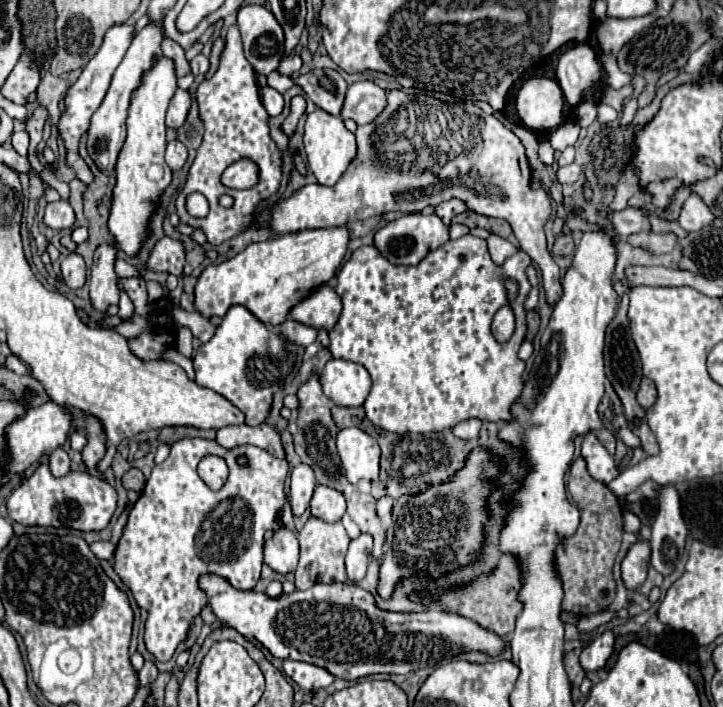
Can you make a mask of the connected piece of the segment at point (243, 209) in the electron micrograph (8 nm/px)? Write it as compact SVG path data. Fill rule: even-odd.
M236 26L228 28L226 46L224 46L224 52L220 58L220 68L212 78L204 80L198 86L196 100L198 100L200 118L202 118L206 130L204 130L204 140L198 148L196 160L190 166L188 180L186 180L180 196L176 198L176 210L178 210L178 216L184 224L190 224L194 228L204 230L210 244L220 244L228 238L234 238L236 234L242 234L250 226L250 222L254 220L256 206L278 192L280 178L282 178L282 154L280 154L276 142L270 138L268 114L260 102L258 86L256 86L256 78L254 78L254 68L244 58L240 32ZM242 158L248 158L258 166L258 170L260 170L258 184L248 188L248 190L224 188L220 184L220 174L230 164L234 164ZM192 192L200 192L206 196L206 200L210 204L210 216L194 218L188 214L186 198ZM222 194L228 194L234 198L234 204L230 208L222 208L218 204Z

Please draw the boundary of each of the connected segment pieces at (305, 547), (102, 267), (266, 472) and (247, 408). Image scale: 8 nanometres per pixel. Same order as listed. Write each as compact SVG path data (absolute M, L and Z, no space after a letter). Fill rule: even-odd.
M310 518L304 528L298 532L298 542L300 542L300 562L296 568L296 588L306 590L314 584L332 584L332 582L346 582L346 572L344 572L344 556L350 544L350 538L342 526L342 522L322 522L318 518Z
M102 244L94 254L94 264L90 270L90 302L92 308L100 314L108 310L108 306L118 304L120 290L116 286L114 272L114 256L116 248Z
M184 438L172 444L170 456L152 468L152 474L132 506L128 514L128 524L124 534L114 552L114 572L120 580L130 588L136 604L148 612L146 626L144 626L144 642L146 650L160 662L168 662L176 652L178 644L186 642L188 630L196 616L208 606L208 596L200 588L198 580L204 574L214 574L228 580L236 590L252 590L260 580L262 568L262 544L266 530L280 530L284 522L278 518L286 496L284 496L284 482L288 478L288 460L276 458L270 452L258 446L236 446L224 448L216 440L206 438ZM204 456L220 456L226 460L230 476L220 490L210 490L206 482L198 476L198 462ZM238 456L248 456L248 466L238 466Z
M236 304L226 312L226 316L222 318L222 324L216 328L216 334L210 338L210 342L202 344L200 352L196 352L192 360L194 360L196 384L210 388L210 390L222 394L224 398L228 398L238 410L244 412L248 426L258 426L266 420L266 416L270 412L274 390L278 390L282 386L282 380L286 380L288 374L292 372L292 366L296 362L296 352L288 350L286 340L282 338L280 332L262 324L248 308Z

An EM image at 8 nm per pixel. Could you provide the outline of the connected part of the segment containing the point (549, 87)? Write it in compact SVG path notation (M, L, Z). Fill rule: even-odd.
M530 78L518 92L516 110L526 128L534 130L556 130L560 126L580 126L577 123L560 122L554 126L550 118L562 118L564 96L558 82L550 78Z

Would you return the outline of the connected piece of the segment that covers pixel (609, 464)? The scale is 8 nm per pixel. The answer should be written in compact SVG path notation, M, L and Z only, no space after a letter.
M586 432L582 436L582 456L586 458L588 470L596 480L610 484L614 478L618 478L620 470L614 464L612 454L606 450L606 446L598 440L594 432Z

